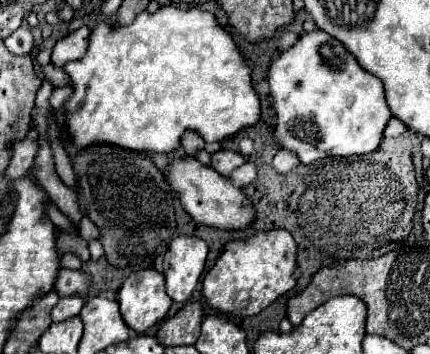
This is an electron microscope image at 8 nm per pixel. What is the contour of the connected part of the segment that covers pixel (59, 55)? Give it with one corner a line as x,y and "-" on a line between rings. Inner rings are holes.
81,26
79,30
75,30
55,42
55,48
51,54
51,64
65,66
71,60
79,60
87,54
87,48
89,48
89,28

